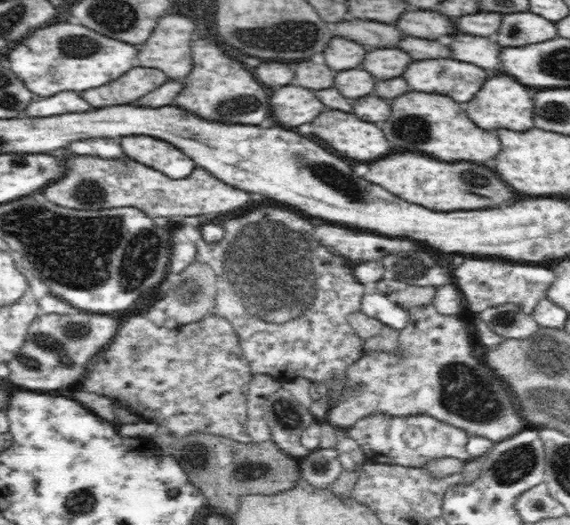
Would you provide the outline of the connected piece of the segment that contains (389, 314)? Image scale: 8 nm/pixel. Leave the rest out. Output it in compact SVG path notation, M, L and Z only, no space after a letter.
M382 293L363 294L361 300L361 311L376 318L384 325L402 330L407 323L407 311L394 304Z

